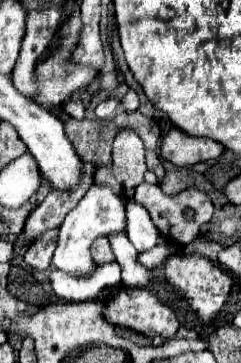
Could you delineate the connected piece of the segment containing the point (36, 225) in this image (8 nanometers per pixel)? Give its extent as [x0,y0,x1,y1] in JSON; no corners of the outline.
[22,183,86,245]

